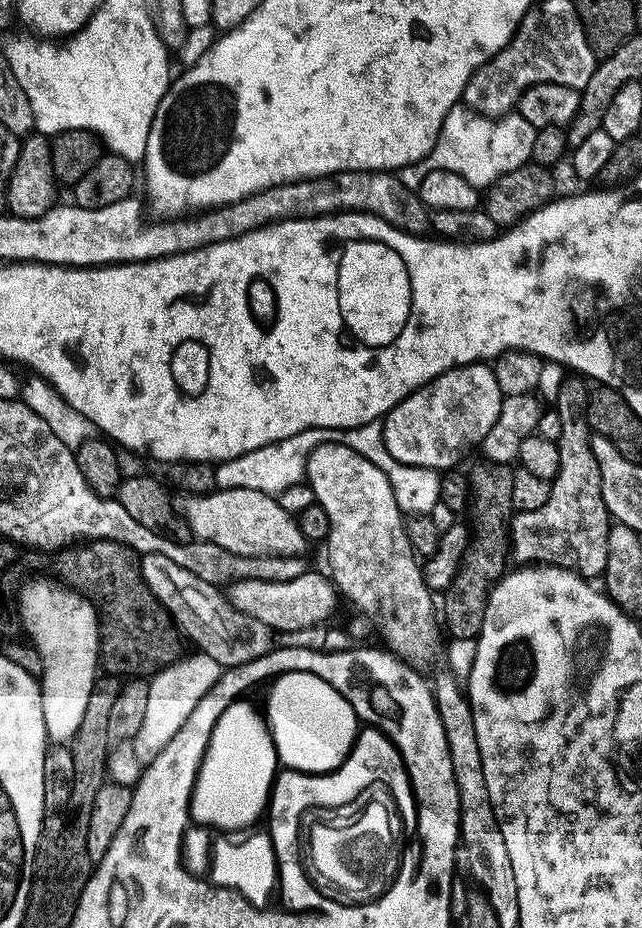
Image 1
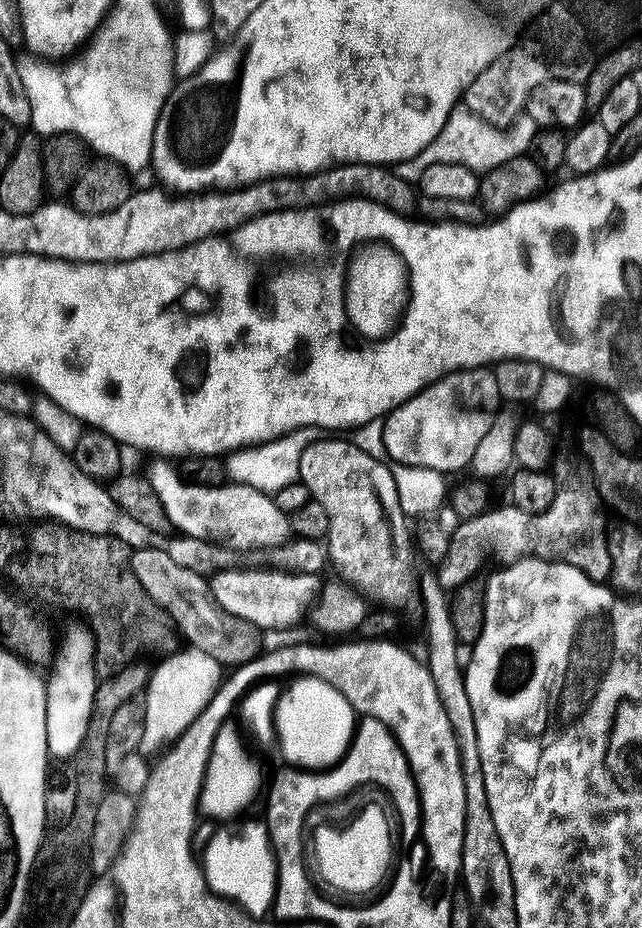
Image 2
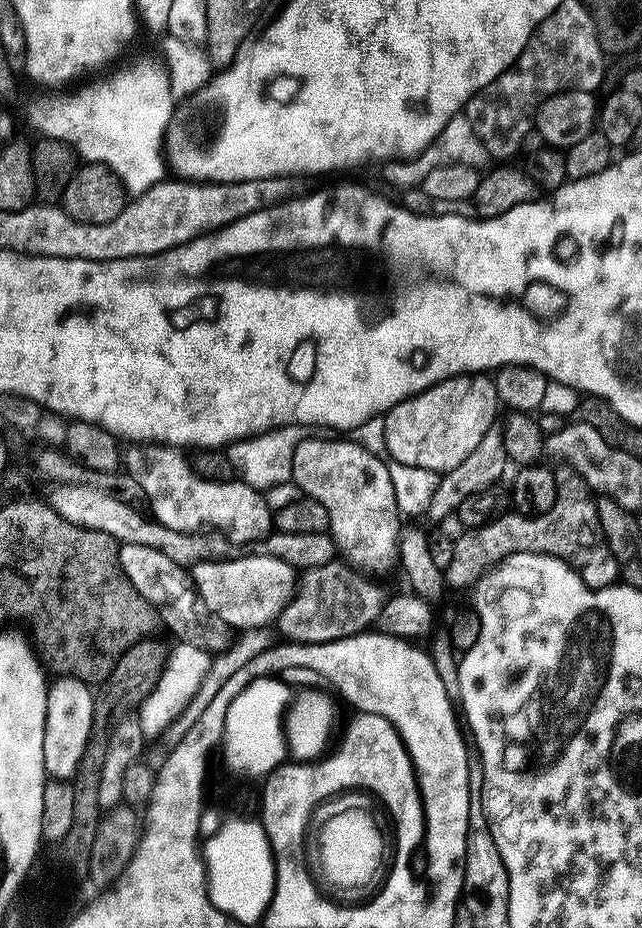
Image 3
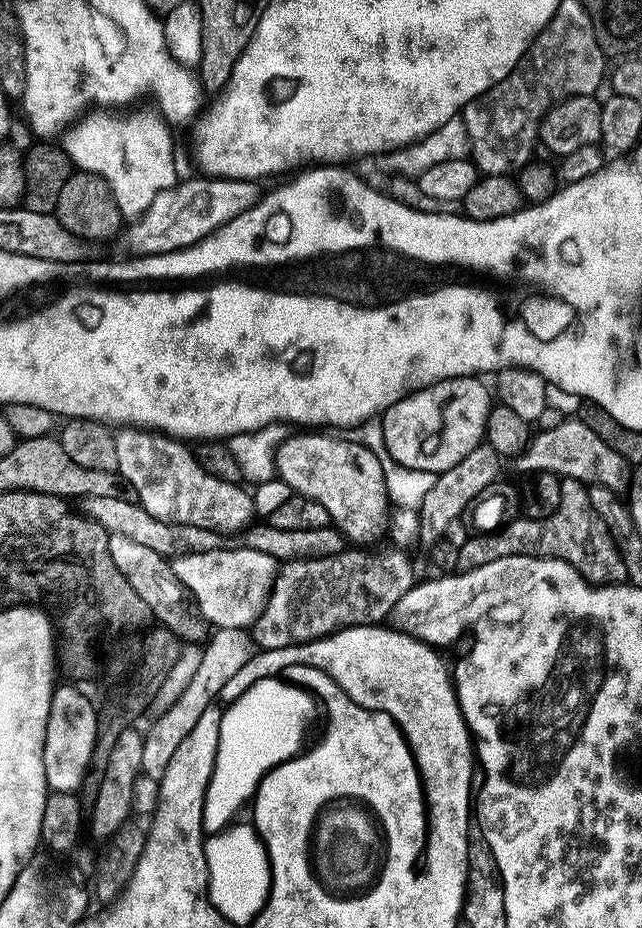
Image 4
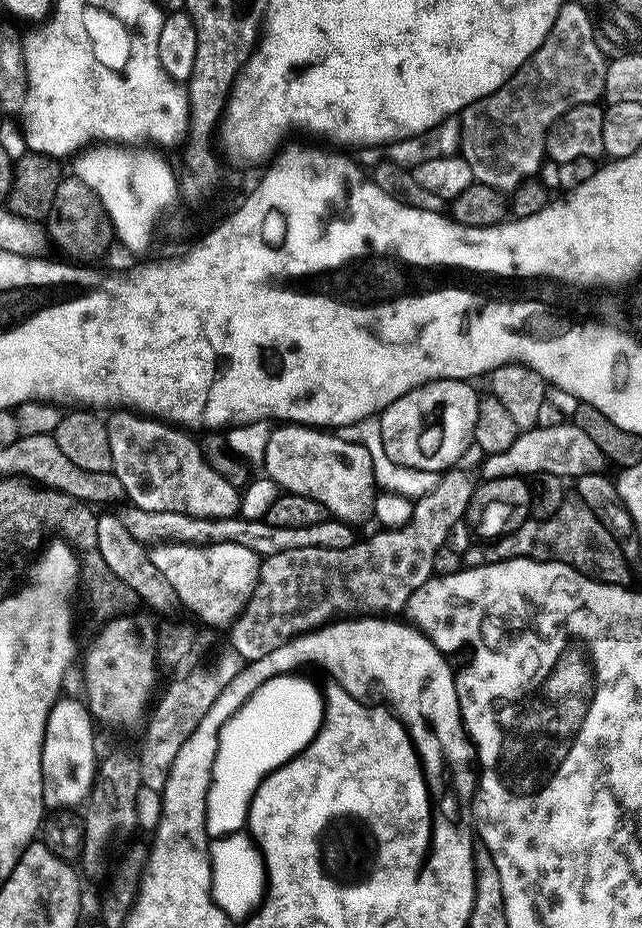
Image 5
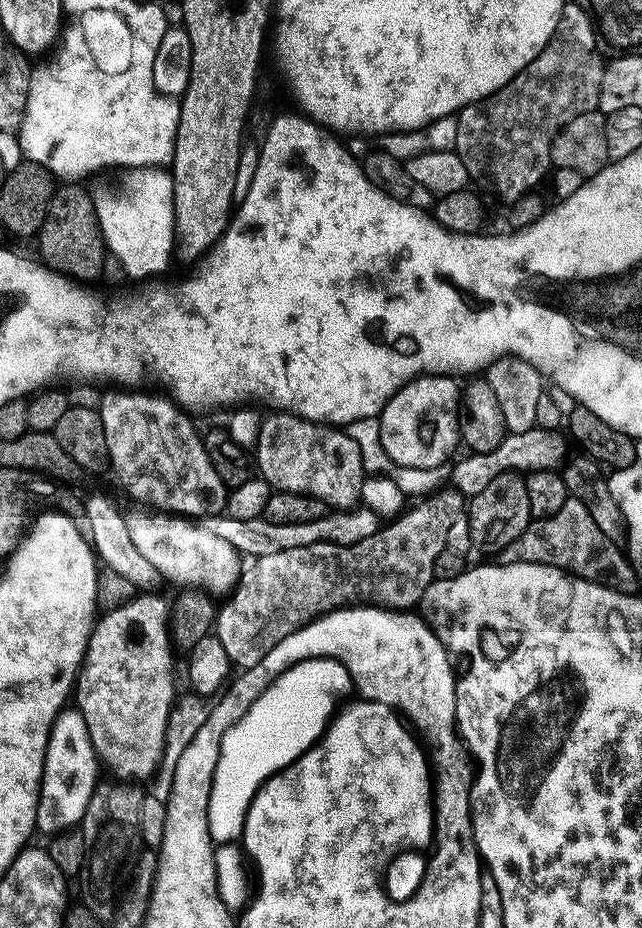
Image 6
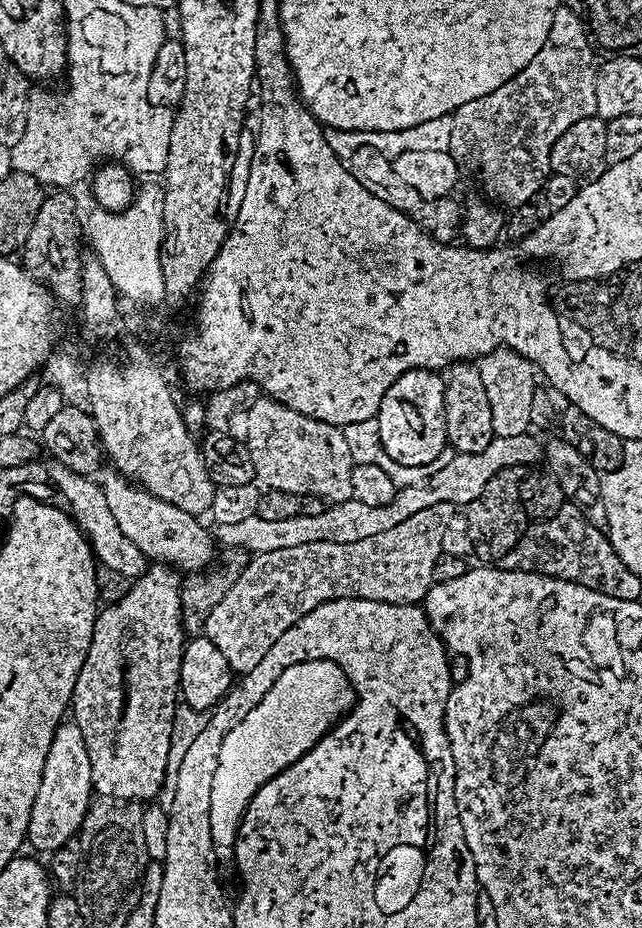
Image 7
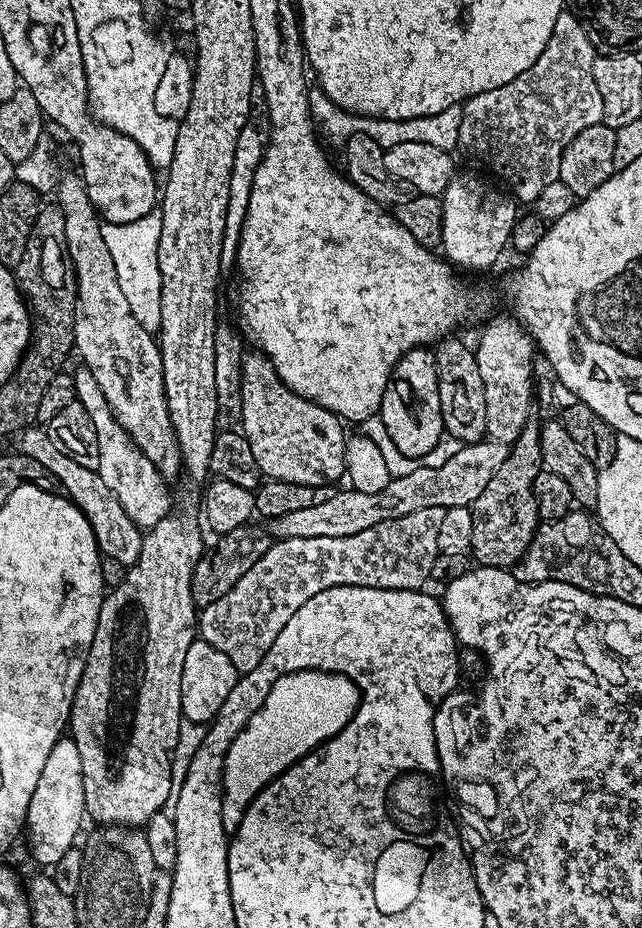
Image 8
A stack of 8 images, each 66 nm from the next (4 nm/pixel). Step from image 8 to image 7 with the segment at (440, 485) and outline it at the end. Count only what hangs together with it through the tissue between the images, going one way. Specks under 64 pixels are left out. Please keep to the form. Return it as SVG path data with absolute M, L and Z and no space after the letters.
M523 432L510 438L497 436L478 454L456 452L449 464L441 463L436 473L425 484L408 484L401 487L388 505L366 506L355 498L329 503L322 514L304 514L302 518L285 518L282 522L266 522L253 518L232 525L232 546L248 550L252 544L252 552L259 554L270 550L286 550L289 546L306 546L306 542L358 542L362 538L371 538L373 534L382 534L382 530L391 530L398 522L406 522L410 514L418 514L426 506L434 506L438 502L451 502L457 506L467 506L503 468L519 468L536 466L541 463L546 448L543 443Z

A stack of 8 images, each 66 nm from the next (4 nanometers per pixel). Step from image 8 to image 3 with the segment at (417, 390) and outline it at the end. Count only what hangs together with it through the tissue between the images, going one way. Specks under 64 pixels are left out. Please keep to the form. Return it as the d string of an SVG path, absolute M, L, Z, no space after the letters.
M488 374L451 376L416 396L396 404L384 416L386 446L398 462L418 466L437 474L449 472L464 461L482 442L486 430L497 423L496 411L502 405L496 393L496 381Z

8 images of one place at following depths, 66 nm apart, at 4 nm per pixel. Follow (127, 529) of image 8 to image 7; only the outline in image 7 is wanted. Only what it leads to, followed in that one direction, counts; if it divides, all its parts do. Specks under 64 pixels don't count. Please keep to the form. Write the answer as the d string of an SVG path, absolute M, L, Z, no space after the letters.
M59 462L49 463L47 470L49 480L72 507L76 521L80 524L95 559L121 574L133 578L142 575L146 571L144 552L138 550L138 546L134 546L134 542L130 542L126 534L122 534L118 522L114 520L114 514L110 514L110 506L106 506L106 494L102 494L99 483L93 477L78 474Z

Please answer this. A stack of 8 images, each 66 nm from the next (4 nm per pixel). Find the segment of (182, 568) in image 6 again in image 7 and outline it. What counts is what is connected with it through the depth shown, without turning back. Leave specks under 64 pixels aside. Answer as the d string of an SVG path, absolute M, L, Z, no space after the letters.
M112 466L105 467L99 473L98 483L102 494L106 494L106 506L110 506L110 514L114 514L122 534L126 534L126 538L130 538L130 542L134 542L134 546L138 546L138 550L142 550L149 561L163 562L168 566L181 564L191 570L205 567L204 563L212 552L212 540L193 513L178 510L178 506L170 502L162 502L162 498L132 483Z

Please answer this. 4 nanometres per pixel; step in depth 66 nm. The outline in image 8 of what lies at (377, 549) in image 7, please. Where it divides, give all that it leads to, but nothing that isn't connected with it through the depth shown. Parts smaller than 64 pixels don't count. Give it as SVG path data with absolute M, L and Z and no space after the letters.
M430 506L422 510L414 510L410 514L402 514L402 518L394 518L386 522L378 522L370 526L370 530L362 530L359 534L350 534L350 538L290 538L276 540L267 550L234 582L232 589L218 602L203 605L198 616L199 639L210 642L214 650L222 650L230 662L234 662L237 673L256 672L262 658L270 650L274 638L290 622L294 610L298 606L306 606L314 594L322 594L322 590L330 590L334 586L366 586L382 590L420 590L424 583L432 580L434 558L441 551L438 546L438 530L442 527L444 509Z

